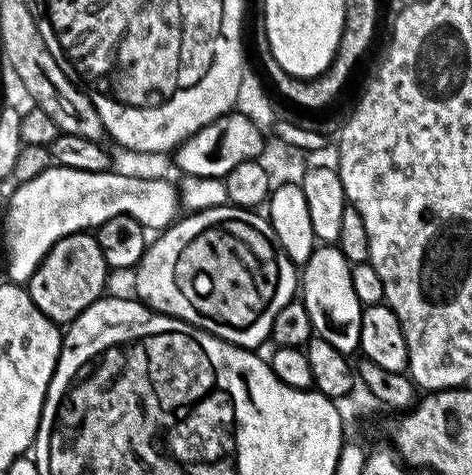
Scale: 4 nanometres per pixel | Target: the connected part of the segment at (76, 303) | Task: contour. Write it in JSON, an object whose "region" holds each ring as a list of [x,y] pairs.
{"region":[[[75,232],[55,243],[38,270],[29,278],[26,287],[31,300],[43,312],[47,321],[66,326],[94,301],[103,297],[108,274],[110,267],[97,237],[90,232]]]}

